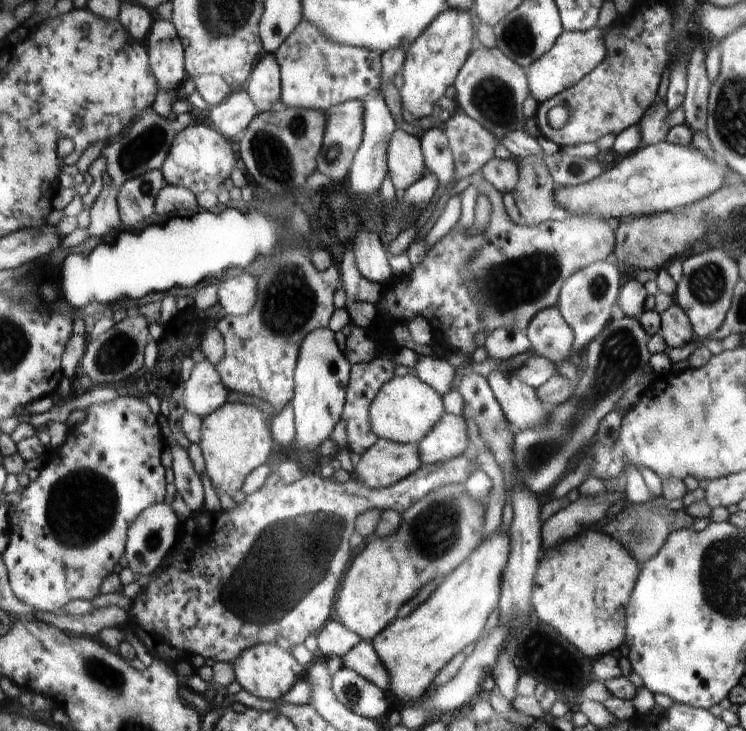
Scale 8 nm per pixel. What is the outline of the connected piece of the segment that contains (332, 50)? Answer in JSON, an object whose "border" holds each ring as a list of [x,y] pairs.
{"border":[[[303,20],[295,34],[275,54],[283,74],[283,102],[291,108],[307,108],[327,112],[349,100],[367,100],[379,88],[383,80],[383,54],[367,48],[341,46],[331,42],[323,30],[309,20]]]}

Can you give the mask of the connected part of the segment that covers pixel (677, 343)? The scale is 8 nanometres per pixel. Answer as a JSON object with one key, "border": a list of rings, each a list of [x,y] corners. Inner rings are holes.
{"border":[[[673,302],[661,316],[663,316],[661,336],[669,348],[681,348],[695,338],[695,332],[691,328],[691,320],[687,318],[685,310],[679,308],[679,304]]]}

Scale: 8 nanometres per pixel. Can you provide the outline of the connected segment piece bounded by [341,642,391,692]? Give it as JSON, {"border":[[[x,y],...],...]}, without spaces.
{"border":[[[359,642],[349,654],[341,658],[341,662],[343,662],[341,668],[361,674],[363,678],[383,688],[385,692],[391,690],[391,674],[381,656],[377,654],[373,642]]]}

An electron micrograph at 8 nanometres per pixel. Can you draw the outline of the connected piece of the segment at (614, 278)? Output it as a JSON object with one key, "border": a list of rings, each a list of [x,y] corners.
{"border":[[[611,260],[595,262],[587,268],[581,268],[571,278],[565,280],[565,284],[559,290],[559,302],[555,306],[561,318],[567,322],[567,326],[571,326],[575,336],[571,356],[579,354],[583,348],[587,348],[587,344],[591,344],[591,340],[595,340],[595,336],[603,332],[603,326],[607,326],[605,322],[611,310],[609,306],[615,304],[615,300],[619,300],[617,292],[621,292],[619,274],[617,274],[617,266],[611,266]]]}

